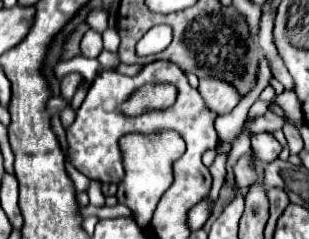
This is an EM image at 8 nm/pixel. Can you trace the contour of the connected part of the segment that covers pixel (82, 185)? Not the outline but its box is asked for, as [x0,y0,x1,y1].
[67,163,89,193]

